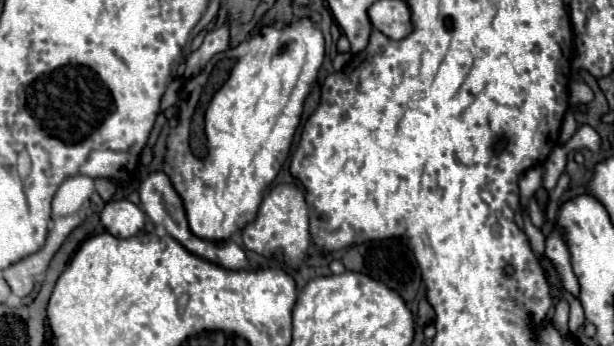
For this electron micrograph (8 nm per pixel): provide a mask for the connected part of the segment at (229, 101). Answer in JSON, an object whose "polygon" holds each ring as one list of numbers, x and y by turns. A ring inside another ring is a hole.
{"polygon":[[302,17,296,23,280,28,276,25,263,26,252,39,226,52,214,56,213,61,221,60,223,56,236,57,236,65,232,67,228,81,214,93,206,109,208,155,204,159,192,155,188,147,188,125,180,123,168,135,168,149,162,167,186,203,190,229,194,235,202,235,202,239,226,239,226,235,240,231,258,213,264,189,274,181,290,153,294,133,300,125,304,99,308,97,312,81,316,81,318,69,324,61,324,35,318,27,314,27,310,17]]}

